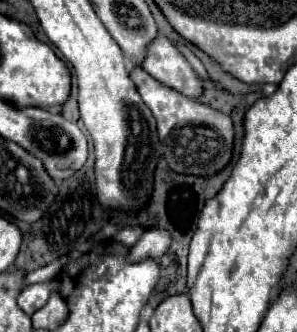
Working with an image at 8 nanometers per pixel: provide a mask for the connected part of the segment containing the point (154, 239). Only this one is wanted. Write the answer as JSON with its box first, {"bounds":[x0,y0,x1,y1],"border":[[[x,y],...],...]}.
{"bounds":[129,229,171,261],"border":[[[149,229],[129,249],[129,261],[143,261],[143,259],[157,261],[169,249],[169,245],[171,245],[171,235],[165,229]]]}

